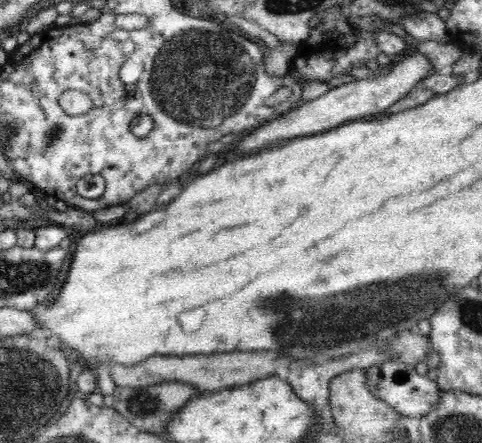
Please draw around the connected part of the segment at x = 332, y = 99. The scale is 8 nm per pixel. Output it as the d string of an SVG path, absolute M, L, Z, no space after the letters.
M415 52L398 61L397 65L394 65L386 75L380 75L375 79L356 79L354 82L342 86L334 86L318 98L298 105L290 112L284 113L280 120L270 121L262 128L254 130L234 150L236 152L250 152L250 150L278 144L280 140L296 139L298 136L308 136L308 134L318 134L318 132L329 132L332 131L332 128L350 122L372 118L398 102L404 95L409 94L430 72L435 72L431 60L427 56Z

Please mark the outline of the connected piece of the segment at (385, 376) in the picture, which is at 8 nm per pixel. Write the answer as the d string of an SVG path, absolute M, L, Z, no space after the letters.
M388 360L379 365L369 366L365 369L365 377L370 393L404 417L413 416L418 419L430 412L440 400L437 381L428 379L427 375L418 374L415 367L403 362Z

